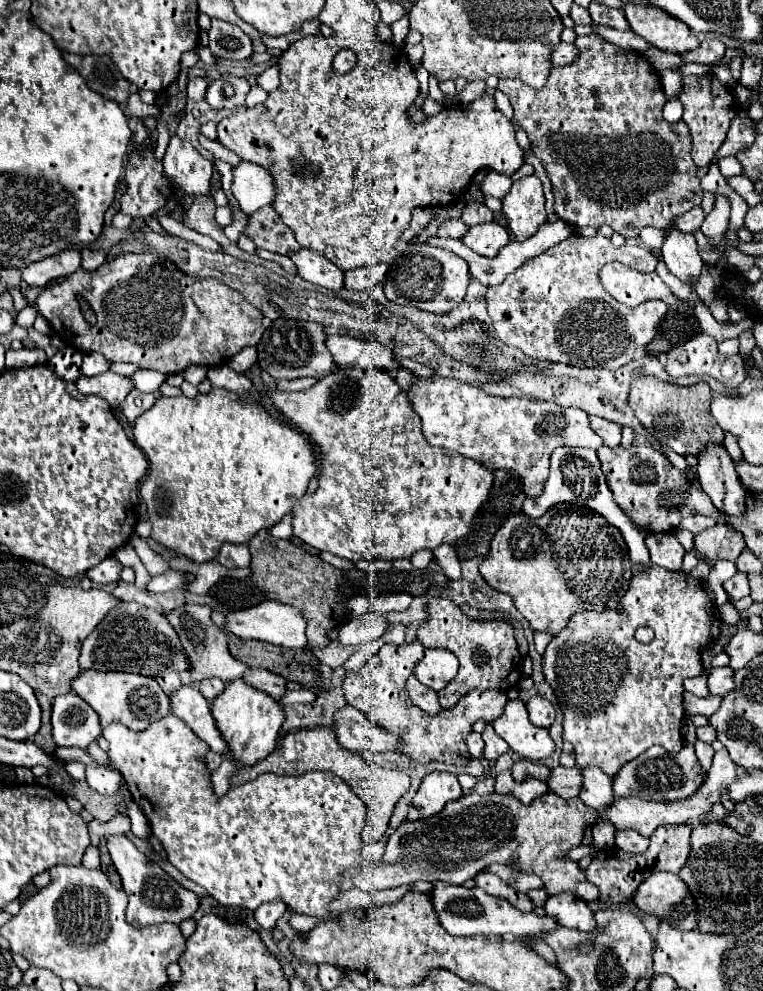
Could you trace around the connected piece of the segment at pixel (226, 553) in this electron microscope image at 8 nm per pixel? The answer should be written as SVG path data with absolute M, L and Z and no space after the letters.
M225 543L219 551L217 561L221 565L225 565L227 569L237 569L237 567L249 567L251 563L251 553L247 545L233 545L233 543Z

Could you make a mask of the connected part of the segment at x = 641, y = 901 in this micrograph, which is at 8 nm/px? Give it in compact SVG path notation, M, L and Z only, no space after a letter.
M673 873L649 875L633 895L637 909L655 915L675 929L691 931L697 927L697 911L687 899L687 885Z

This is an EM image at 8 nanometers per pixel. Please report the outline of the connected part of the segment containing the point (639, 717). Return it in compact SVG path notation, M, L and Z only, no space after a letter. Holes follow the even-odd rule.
M661 567L637 573L631 579L621 603L621 611L607 609L603 613L575 613L567 629L553 637L543 653L545 681L553 687L563 711L563 739L575 747L579 767L599 767L609 777L615 777L625 763L645 753L653 745L663 745L671 753L683 749L683 737L679 733L685 715L681 697L683 681L687 677L701 675L701 649L721 633L715 603L691 575ZM639 625L647 625L655 631L655 639L651 643L639 645L639 641L635 641L633 633Z

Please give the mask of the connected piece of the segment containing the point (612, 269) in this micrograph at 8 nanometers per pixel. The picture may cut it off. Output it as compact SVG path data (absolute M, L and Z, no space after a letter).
M609 263L599 273L603 287L619 299L619 303L625 303L629 307L641 305L651 299L661 299L667 305L683 303L679 301L671 289L659 279L659 275L653 273L639 273L635 269L629 269L621 263Z

